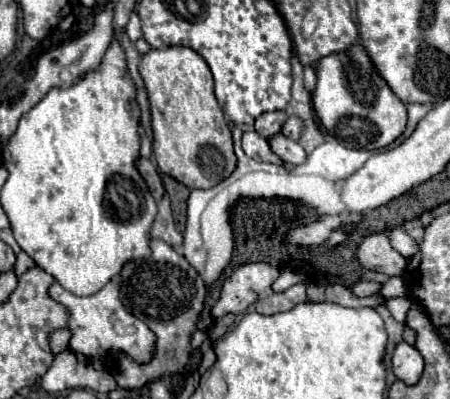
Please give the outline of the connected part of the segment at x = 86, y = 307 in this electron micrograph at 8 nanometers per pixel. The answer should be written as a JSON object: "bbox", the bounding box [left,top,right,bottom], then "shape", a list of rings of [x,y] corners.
{"bbox":[49,279,157,363],"shape":[[[111,279],[99,293],[89,295],[89,297],[77,297],[77,295],[65,291],[55,281],[49,287],[49,295],[57,303],[65,305],[65,309],[69,313],[67,329],[71,331],[69,349],[73,353],[81,353],[81,355],[89,357],[89,361],[97,361],[97,359],[105,359],[105,357],[117,359],[117,355],[121,353],[121,355],[131,357],[137,363],[149,363],[155,357],[157,337],[143,321],[123,307],[123,303],[119,299],[119,289],[121,289],[121,283],[117,279]]]}

